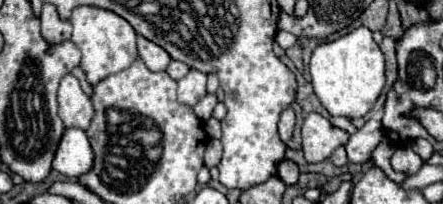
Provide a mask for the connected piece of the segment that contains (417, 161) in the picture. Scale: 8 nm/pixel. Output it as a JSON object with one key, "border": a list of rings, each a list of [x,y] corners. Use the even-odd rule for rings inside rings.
{"border":[[[400,145],[396,147],[394,155],[392,155],[392,169],[406,173],[406,175],[414,175],[420,167],[424,165],[424,161],[420,159],[420,155],[416,155],[410,145]]]}

